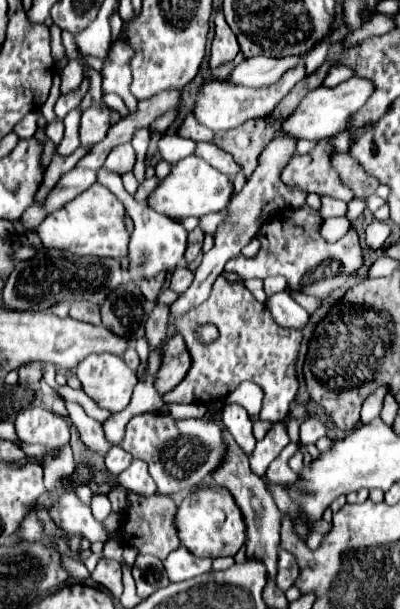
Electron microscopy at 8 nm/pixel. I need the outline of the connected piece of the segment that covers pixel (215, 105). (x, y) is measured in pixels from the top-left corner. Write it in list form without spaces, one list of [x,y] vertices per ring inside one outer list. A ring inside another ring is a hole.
[[[297,66],[293,70],[289,70],[277,84],[273,84],[271,88],[245,88],[245,86],[237,86],[233,82],[205,82],[197,94],[195,100],[195,108],[193,114],[197,118],[197,122],[201,122],[203,126],[211,128],[213,132],[221,132],[221,130],[231,130],[241,126],[247,120],[257,120],[257,118],[267,118],[267,114],[271,114],[275,110],[275,106],[281,102],[281,98],[285,94],[289,94],[289,90],[303,80],[305,74],[305,66]]]

